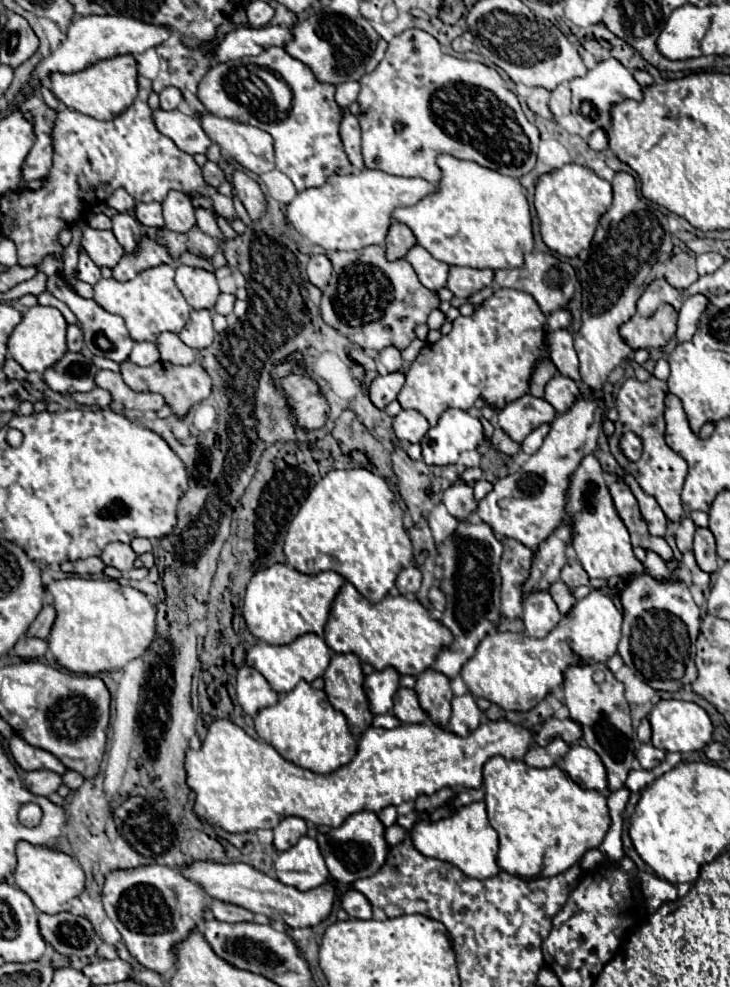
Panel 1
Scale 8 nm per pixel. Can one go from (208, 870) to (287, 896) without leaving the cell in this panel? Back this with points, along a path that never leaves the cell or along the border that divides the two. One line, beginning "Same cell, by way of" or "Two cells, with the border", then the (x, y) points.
Same cell, by way of (249, 879)

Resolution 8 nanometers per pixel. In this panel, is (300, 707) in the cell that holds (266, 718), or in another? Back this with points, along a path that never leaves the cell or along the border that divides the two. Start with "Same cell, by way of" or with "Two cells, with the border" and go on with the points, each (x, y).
Same cell, by way of (284, 715)

